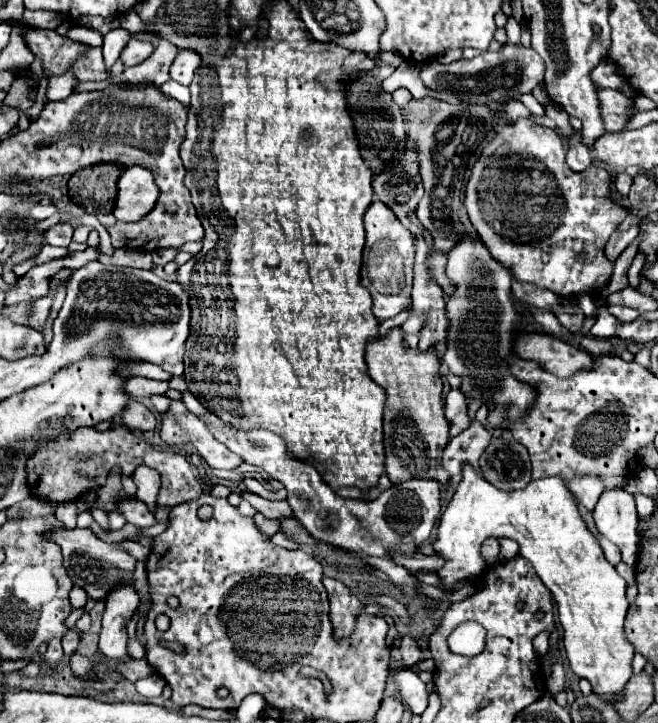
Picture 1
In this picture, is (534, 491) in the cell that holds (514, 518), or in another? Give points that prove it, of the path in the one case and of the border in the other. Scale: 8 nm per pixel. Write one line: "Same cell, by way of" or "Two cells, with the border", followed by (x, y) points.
Same cell, by way of (519, 504)

